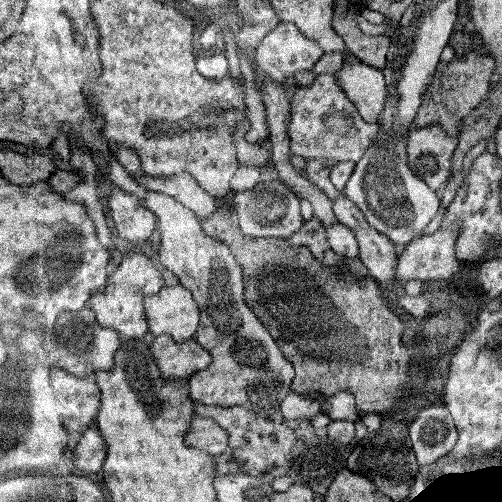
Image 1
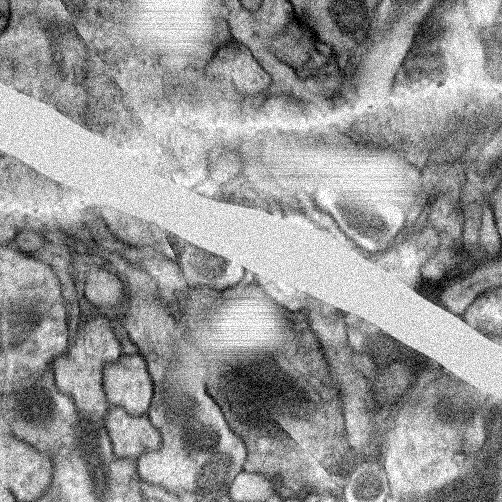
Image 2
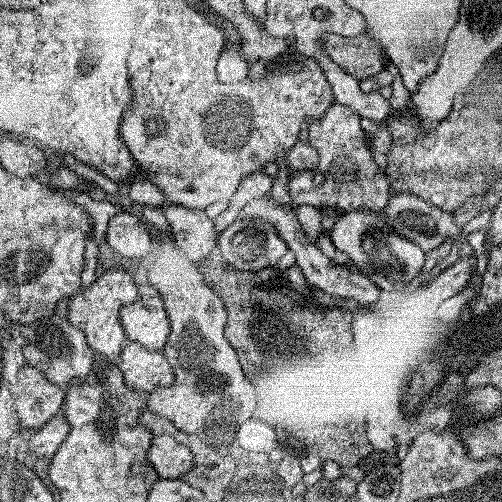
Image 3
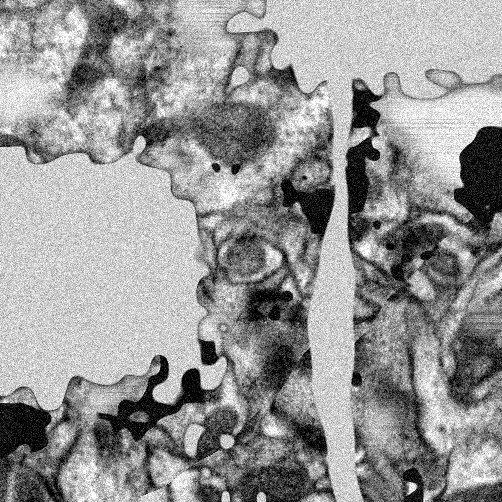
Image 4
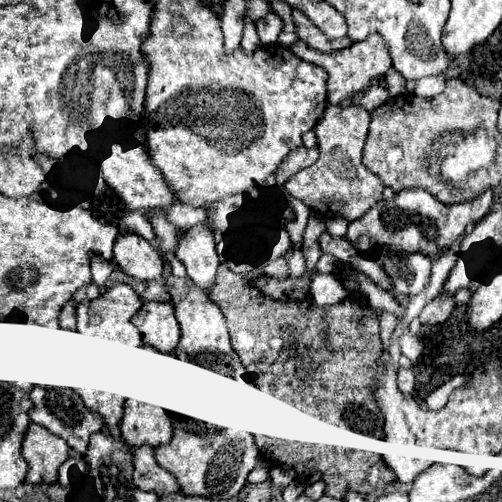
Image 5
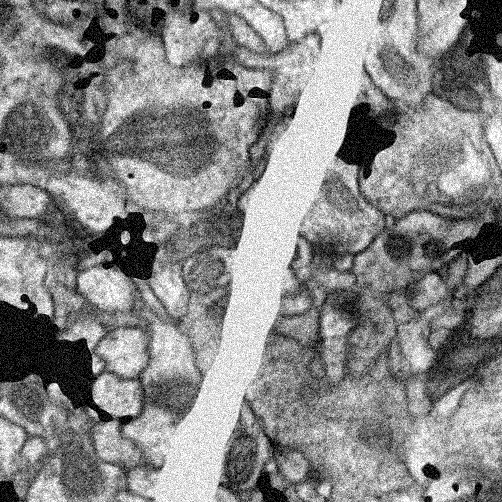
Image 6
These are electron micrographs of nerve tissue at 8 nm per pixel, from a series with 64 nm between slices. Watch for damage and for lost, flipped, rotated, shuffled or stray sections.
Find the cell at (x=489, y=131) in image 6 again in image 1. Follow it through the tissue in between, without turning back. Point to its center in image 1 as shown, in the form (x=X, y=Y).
(x=499, y=17)

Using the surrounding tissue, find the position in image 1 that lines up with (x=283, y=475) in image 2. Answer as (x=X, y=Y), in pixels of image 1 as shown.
(x=332, y=396)

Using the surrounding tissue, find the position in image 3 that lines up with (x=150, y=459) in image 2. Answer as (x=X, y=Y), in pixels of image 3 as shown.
(x=161, y=393)

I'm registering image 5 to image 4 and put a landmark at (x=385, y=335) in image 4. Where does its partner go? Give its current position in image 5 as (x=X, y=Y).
(x=336, y=341)

